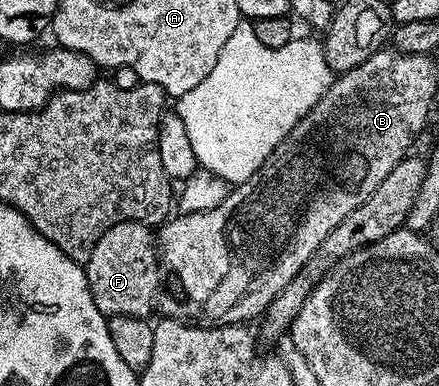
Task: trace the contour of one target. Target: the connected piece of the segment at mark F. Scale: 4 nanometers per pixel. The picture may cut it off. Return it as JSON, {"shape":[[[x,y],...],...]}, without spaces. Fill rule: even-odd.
{"shape":[[[137,221],[111,223],[100,241],[96,241],[84,270],[92,301],[96,301],[96,309],[100,309],[102,315],[141,319],[153,316],[163,272],[160,270],[160,251],[156,246],[156,235],[150,231],[153,230],[147,224]]]}

